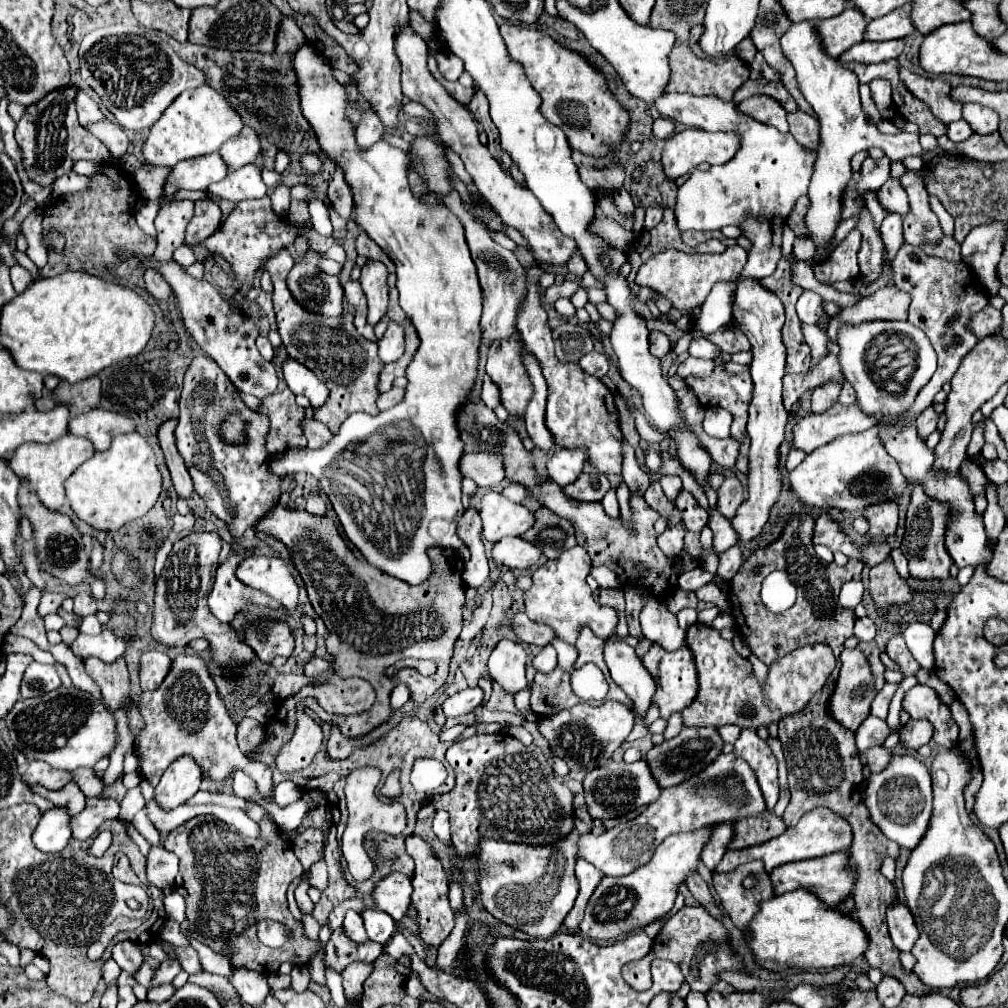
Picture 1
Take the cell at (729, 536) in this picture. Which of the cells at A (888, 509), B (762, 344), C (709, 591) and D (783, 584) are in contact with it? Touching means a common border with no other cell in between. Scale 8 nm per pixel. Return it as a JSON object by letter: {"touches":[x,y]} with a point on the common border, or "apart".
{"A":"apart","B":{"touches":[735,530]},"C":"apart","D":"apart"}

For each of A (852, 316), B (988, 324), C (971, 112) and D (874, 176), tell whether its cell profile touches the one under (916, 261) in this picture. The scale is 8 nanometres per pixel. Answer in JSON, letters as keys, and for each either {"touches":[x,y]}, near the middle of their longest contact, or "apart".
{"A":{"touches":[909,299]},"B":{"touches":[971,321]},"C":"apart","D":"apart"}

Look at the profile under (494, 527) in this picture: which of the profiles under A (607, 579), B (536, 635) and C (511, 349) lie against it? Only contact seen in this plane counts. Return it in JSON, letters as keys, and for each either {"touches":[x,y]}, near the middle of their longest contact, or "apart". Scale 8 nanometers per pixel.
{"A":"apart","B":"apart","C":"apart"}

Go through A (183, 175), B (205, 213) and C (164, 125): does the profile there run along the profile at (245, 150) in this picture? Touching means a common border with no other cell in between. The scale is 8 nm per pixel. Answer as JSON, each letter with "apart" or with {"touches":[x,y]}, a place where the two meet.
{"A":{"touches":[224,160]},"B":"apart","C":{"touches":[231,137]}}

